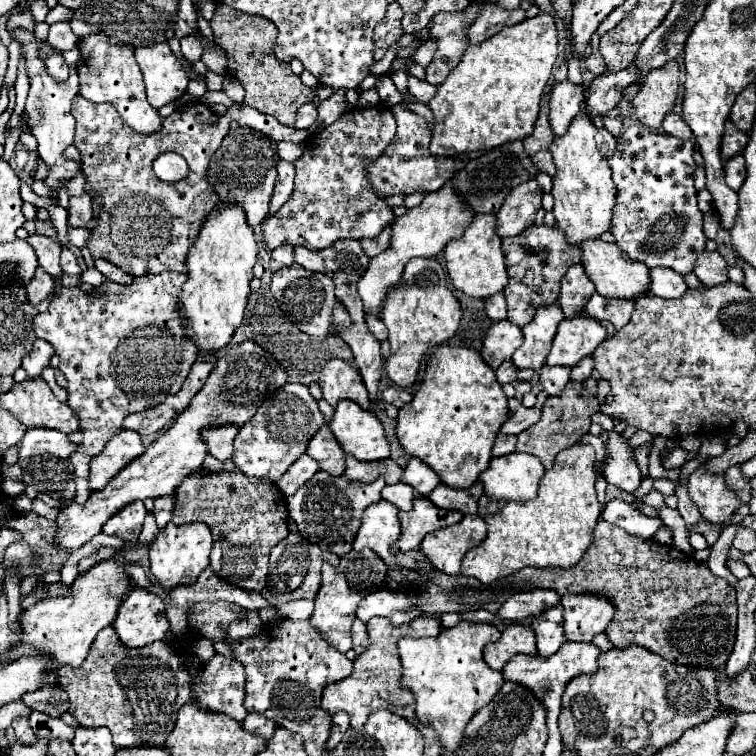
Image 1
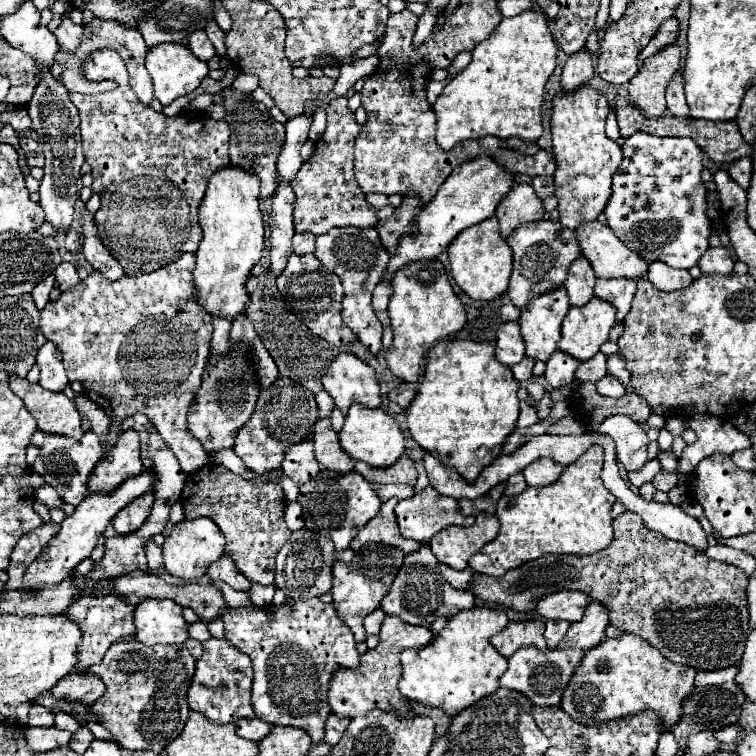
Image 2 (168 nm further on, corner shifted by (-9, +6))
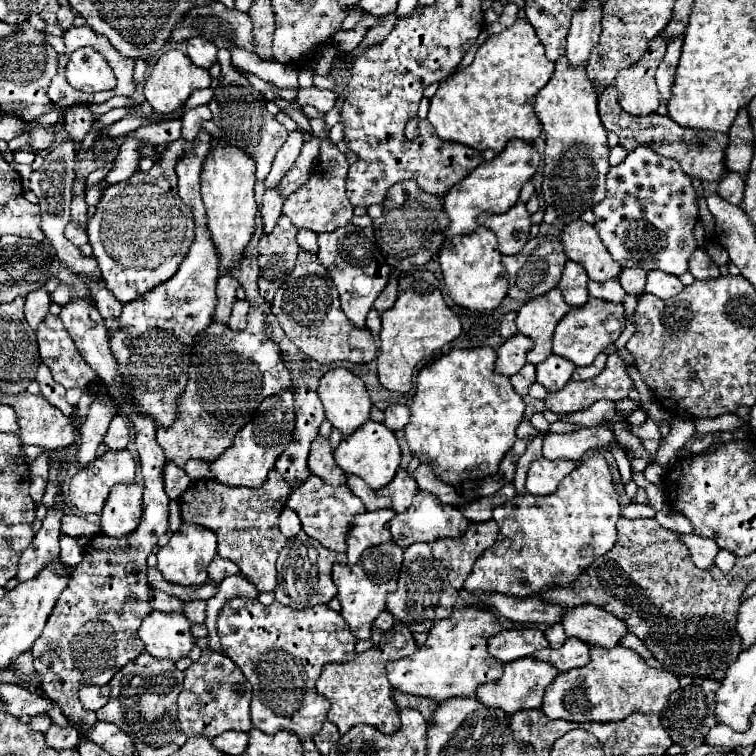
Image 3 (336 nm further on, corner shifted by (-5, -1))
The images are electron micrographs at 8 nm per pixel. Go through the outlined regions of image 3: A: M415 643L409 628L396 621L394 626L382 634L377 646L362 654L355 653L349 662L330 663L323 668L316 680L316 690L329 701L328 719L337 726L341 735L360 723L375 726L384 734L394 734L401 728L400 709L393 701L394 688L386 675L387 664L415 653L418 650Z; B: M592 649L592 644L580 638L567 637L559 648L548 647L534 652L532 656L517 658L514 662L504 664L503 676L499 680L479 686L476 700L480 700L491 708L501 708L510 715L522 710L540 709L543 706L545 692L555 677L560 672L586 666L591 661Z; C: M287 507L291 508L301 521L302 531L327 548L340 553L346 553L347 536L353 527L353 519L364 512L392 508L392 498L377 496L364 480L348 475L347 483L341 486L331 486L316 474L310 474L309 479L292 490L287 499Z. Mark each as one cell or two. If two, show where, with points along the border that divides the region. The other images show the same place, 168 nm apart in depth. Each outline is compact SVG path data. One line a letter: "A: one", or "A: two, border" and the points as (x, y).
A: one
B: two, border (531, 656), (548, 661), (559, 672)
C: two, border (347, 483), (348, 488), (368, 510)

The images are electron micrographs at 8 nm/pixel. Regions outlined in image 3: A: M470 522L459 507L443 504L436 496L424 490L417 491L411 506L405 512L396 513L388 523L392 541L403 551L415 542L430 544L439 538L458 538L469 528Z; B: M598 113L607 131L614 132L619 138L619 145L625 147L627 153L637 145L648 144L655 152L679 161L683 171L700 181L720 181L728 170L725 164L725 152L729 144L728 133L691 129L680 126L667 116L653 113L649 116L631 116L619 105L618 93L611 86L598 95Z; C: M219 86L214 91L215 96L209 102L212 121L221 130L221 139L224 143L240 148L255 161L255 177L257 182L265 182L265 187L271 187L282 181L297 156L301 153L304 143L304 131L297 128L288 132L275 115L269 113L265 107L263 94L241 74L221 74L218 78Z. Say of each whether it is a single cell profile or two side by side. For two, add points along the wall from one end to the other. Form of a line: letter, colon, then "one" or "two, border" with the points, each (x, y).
A: one
B: one
C: two, border (288, 132), (286, 139), (273, 158), (264, 181)

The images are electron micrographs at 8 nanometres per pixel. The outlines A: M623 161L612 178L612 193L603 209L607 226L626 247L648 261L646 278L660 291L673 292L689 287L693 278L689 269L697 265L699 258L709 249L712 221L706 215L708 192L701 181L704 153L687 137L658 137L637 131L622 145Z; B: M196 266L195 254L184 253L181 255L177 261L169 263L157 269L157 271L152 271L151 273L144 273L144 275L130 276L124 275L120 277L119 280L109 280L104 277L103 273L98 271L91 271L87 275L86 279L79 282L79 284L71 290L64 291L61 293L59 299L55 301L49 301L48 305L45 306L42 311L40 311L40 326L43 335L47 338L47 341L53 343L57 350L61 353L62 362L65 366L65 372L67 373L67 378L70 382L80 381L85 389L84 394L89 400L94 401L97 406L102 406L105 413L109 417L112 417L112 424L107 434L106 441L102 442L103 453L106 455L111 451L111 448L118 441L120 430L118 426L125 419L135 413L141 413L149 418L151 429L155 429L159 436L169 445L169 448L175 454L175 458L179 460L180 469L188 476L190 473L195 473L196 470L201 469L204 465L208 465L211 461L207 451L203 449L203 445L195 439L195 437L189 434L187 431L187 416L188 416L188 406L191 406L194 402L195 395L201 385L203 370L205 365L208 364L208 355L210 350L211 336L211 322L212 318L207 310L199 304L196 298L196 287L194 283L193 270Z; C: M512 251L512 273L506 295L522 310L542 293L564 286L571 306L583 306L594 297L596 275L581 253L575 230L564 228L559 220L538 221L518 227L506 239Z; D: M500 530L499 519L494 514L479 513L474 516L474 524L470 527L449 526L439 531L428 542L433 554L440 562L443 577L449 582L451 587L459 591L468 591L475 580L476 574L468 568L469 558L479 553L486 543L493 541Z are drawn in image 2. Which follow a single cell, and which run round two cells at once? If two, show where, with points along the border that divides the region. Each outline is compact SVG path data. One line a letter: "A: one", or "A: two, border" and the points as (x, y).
A: two, border (649, 264), (653, 260), (660, 260), (671, 266), (687, 270)
B: one
C: two, border (581, 255), (568, 267), (563, 281), (564, 285)
D: two, border (440, 564), (457, 570), (467, 568)

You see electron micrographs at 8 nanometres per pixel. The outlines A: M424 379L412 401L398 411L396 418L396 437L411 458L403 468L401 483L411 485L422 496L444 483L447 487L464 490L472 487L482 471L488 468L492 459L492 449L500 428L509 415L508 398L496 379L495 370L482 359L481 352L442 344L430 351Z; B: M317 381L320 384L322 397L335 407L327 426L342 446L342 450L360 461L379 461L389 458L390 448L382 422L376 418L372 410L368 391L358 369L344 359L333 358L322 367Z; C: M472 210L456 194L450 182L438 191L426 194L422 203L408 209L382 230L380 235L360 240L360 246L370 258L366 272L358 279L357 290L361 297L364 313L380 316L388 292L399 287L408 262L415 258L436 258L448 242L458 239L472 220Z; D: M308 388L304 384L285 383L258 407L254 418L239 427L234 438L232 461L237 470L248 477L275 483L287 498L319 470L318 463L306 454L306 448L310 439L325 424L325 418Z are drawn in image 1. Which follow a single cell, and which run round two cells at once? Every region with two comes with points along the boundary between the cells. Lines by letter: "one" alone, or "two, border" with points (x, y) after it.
A: two, border (411, 457), (419, 458), (441, 482)
B: two, border (334, 406), (342, 398), (346, 398), (363, 408), (371, 409)
C: two, border (391, 226), (388, 245), (384, 250), (370, 258)
D: two, border (305, 454), (302, 454), (281, 475), (276, 483)

